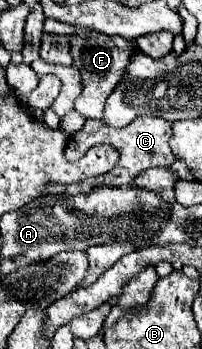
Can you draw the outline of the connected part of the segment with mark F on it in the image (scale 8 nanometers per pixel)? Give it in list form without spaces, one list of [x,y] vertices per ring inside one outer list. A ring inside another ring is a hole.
[[[80,29],[70,37],[70,53],[74,59],[74,67],[80,71],[82,77],[82,93],[78,95],[74,109],[88,119],[102,119],[104,113],[104,101],[112,93],[114,85],[122,79],[122,73],[126,65],[130,63],[132,53],[136,51],[136,45],[122,37],[108,37],[92,29]]]

